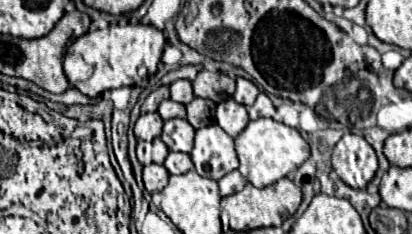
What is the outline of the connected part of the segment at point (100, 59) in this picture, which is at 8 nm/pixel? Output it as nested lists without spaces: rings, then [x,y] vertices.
[[[112,23],[104,31],[96,29],[84,33],[68,47],[64,57],[64,73],[68,81],[88,97],[98,97],[102,95],[102,91],[110,91],[118,87],[134,87],[142,83],[142,79],[136,73],[140,65],[148,69],[148,75],[156,73],[164,45],[166,45],[164,33],[152,25]]]

